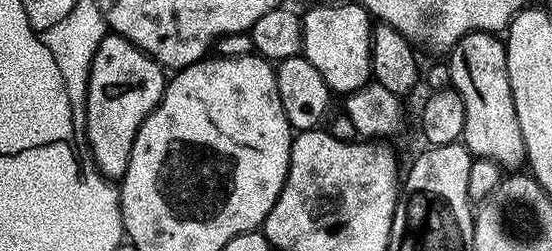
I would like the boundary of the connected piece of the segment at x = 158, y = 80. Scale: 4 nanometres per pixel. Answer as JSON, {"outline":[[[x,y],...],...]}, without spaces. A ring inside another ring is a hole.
{"outline":[[[115,33],[105,34],[92,58],[92,69],[88,72],[88,96],[84,102],[84,138],[92,161],[100,174],[109,181],[119,181],[126,173],[134,137],[143,125],[144,118],[160,104],[166,86],[166,71],[154,59],[148,58],[128,39]]]}

